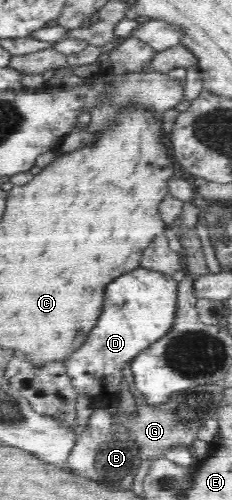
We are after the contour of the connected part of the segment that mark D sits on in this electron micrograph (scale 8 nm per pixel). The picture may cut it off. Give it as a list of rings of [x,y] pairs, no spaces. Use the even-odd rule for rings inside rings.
[[[141,267],[135,269],[135,271],[124,273],[121,277],[113,280],[113,283],[107,285],[104,308],[97,325],[93,326],[93,330],[89,333],[87,341],[81,345],[81,348],[77,349],[75,353],[71,353],[63,362],[67,374],[69,374],[69,379],[80,395],[115,397],[115,395],[121,393],[125,386],[121,382],[123,368],[130,366],[131,361],[139,353],[145,352],[145,349],[148,349],[151,344],[161,340],[172,331],[177,309],[178,287],[178,277]]]

